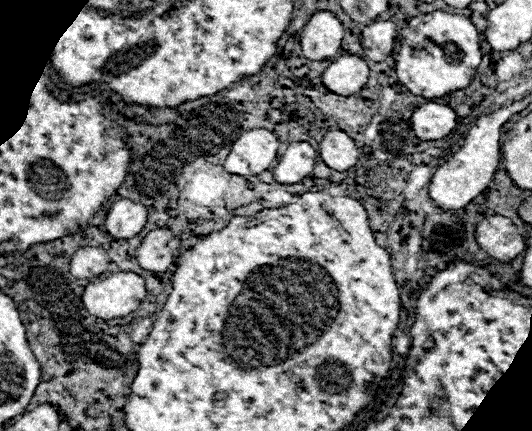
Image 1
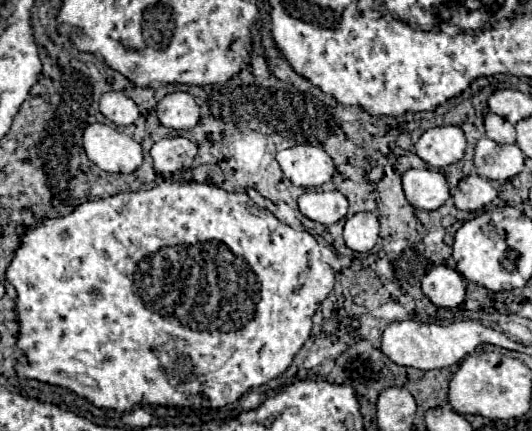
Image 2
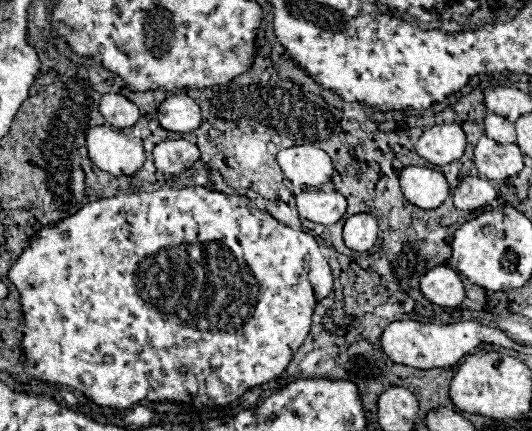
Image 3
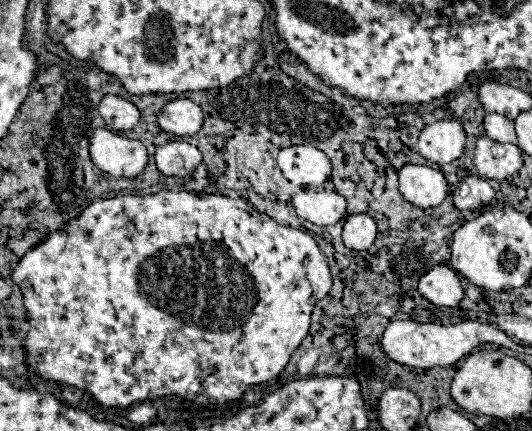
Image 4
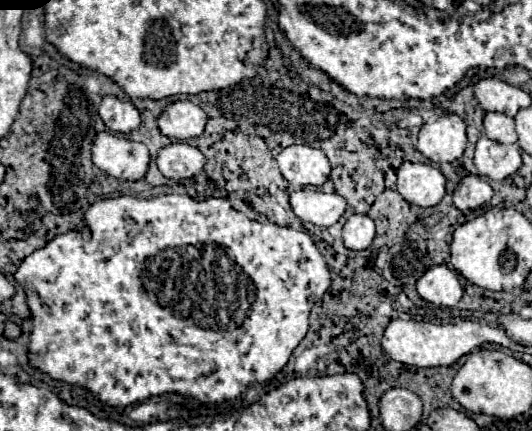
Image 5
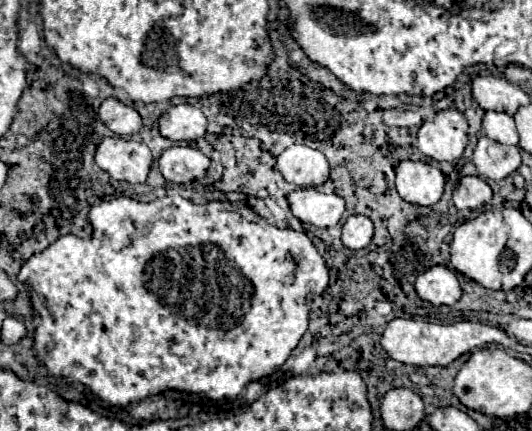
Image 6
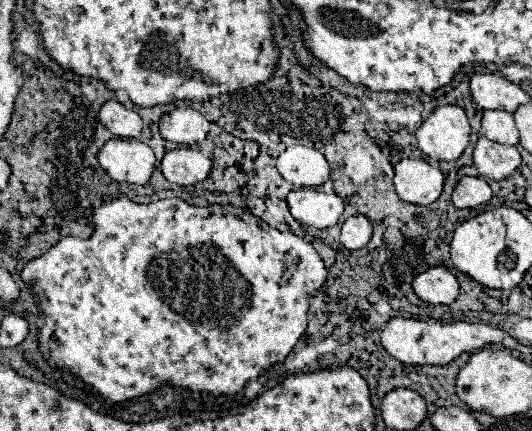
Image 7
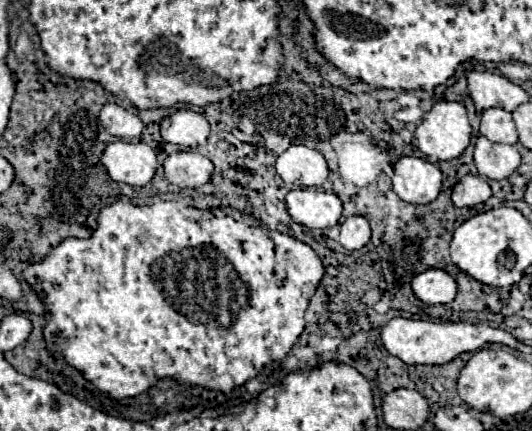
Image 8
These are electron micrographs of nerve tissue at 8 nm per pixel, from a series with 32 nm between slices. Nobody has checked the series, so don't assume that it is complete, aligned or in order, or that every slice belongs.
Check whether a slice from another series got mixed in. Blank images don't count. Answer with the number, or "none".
none

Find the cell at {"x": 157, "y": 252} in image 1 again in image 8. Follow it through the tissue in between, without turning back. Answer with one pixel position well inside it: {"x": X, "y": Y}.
{"x": 186, "y": 169}

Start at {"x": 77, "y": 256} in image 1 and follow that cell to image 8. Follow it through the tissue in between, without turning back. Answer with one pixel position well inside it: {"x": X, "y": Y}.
{"x": 121, "y": 123}

